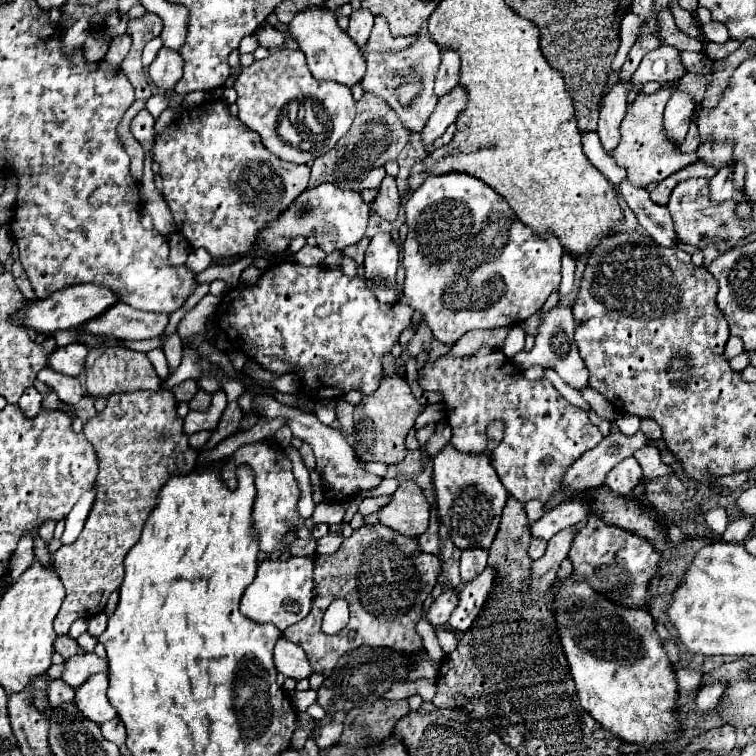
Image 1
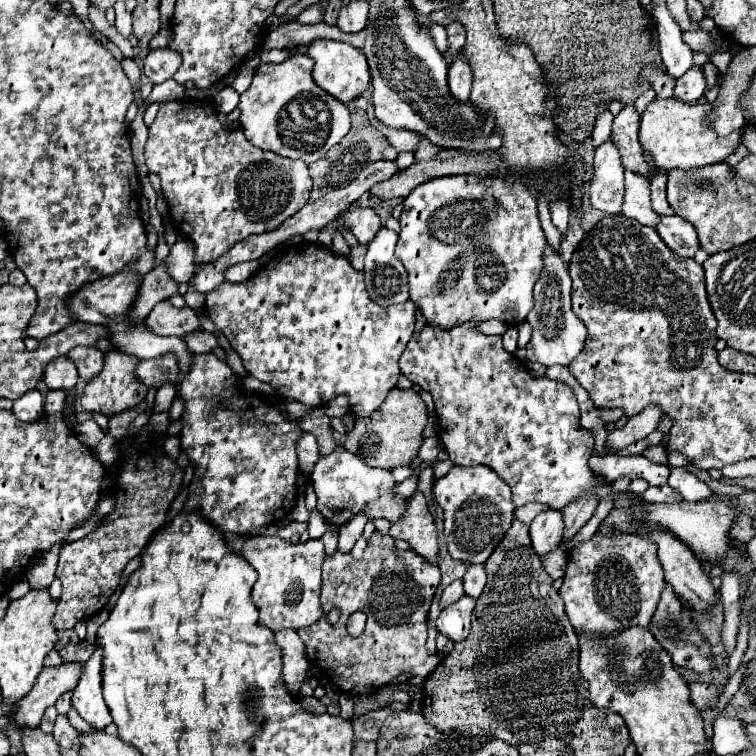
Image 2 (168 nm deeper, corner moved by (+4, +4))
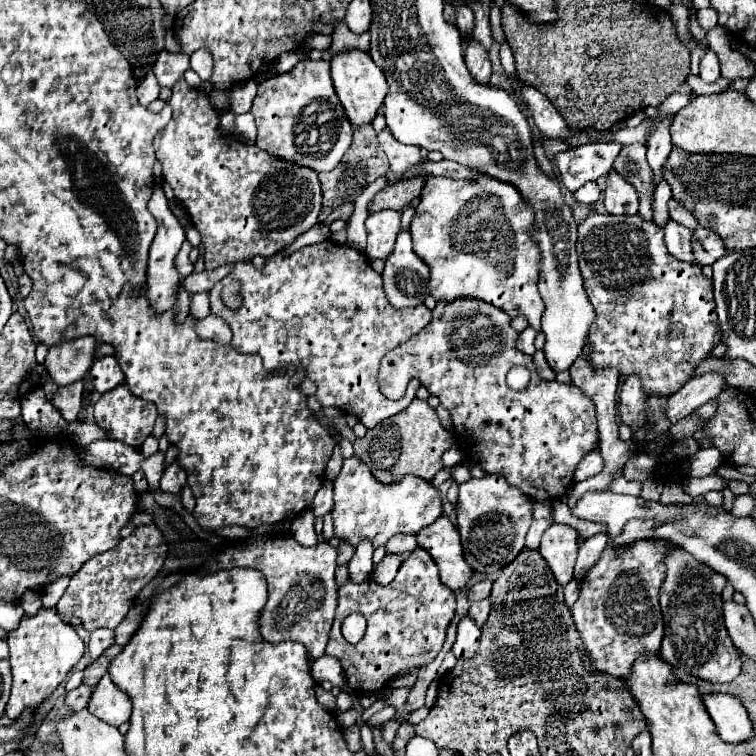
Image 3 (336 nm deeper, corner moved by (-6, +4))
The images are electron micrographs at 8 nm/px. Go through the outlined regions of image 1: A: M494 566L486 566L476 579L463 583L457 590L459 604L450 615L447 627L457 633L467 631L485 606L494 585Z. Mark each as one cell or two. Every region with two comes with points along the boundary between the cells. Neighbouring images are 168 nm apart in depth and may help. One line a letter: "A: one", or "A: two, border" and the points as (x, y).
A: one

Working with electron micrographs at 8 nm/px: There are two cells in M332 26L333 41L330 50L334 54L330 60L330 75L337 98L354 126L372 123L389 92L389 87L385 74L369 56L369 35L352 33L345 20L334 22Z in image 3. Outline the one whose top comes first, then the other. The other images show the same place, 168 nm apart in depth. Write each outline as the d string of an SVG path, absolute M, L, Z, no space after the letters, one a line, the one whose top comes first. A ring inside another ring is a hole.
M345 20L332 23L333 34L331 39L331 52L339 53L344 49L361 49L361 51L369 51L369 35L362 33L363 35L352 33Z
M344 49L334 53L330 60L330 75L337 98L341 101L351 123L354 126L372 123L389 92L389 87L385 74L375 65L369 52L361 49Z

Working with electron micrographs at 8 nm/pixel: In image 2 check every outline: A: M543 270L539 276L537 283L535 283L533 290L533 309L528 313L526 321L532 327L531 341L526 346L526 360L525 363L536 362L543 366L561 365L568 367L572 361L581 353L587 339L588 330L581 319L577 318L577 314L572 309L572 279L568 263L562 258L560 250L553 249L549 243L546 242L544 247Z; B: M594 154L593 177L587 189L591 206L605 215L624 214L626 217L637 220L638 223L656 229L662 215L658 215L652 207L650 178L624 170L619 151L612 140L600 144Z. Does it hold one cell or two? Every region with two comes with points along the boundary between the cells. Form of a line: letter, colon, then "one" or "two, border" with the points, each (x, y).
A: one
B: two, border (624, 170), (623, 182), (625, 189), (621, 207), (622, 213)

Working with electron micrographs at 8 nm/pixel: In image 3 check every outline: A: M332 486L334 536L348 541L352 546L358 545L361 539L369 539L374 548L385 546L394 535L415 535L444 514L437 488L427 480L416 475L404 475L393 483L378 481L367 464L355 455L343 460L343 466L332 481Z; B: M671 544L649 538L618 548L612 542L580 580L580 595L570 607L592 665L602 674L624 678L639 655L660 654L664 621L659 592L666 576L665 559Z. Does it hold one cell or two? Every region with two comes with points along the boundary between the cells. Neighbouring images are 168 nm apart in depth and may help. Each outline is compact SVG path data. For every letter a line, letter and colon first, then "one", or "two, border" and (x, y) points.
A: one
B: one

